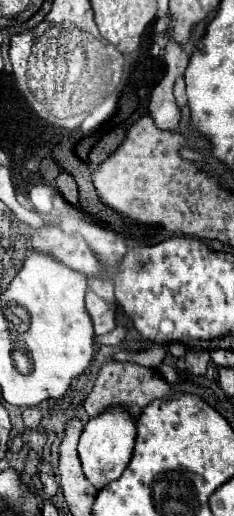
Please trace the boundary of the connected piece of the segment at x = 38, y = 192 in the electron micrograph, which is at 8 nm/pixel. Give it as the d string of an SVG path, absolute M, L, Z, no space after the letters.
M38 184L38 186L34 186L30 190L30 202L34 204L34 208L38 212L52 212L52 208L54 208L52 198L54 198L52 190L48 186L44 186L44 184Z

